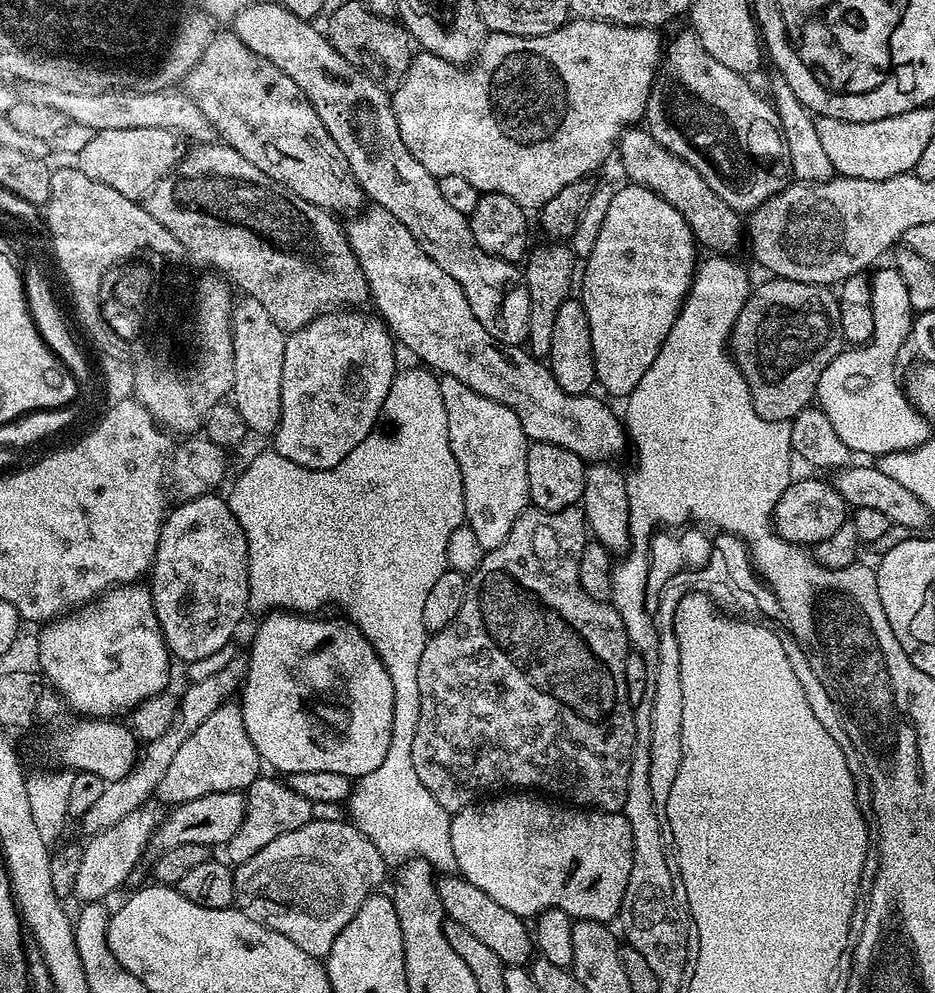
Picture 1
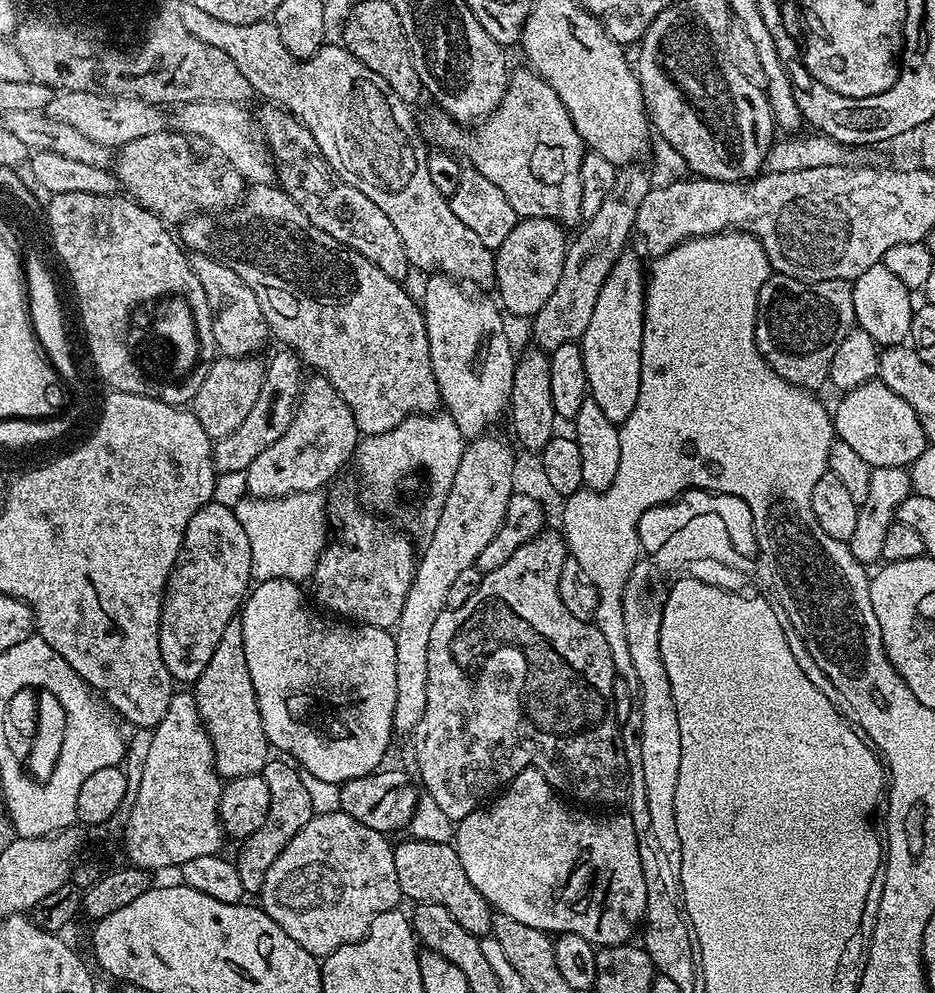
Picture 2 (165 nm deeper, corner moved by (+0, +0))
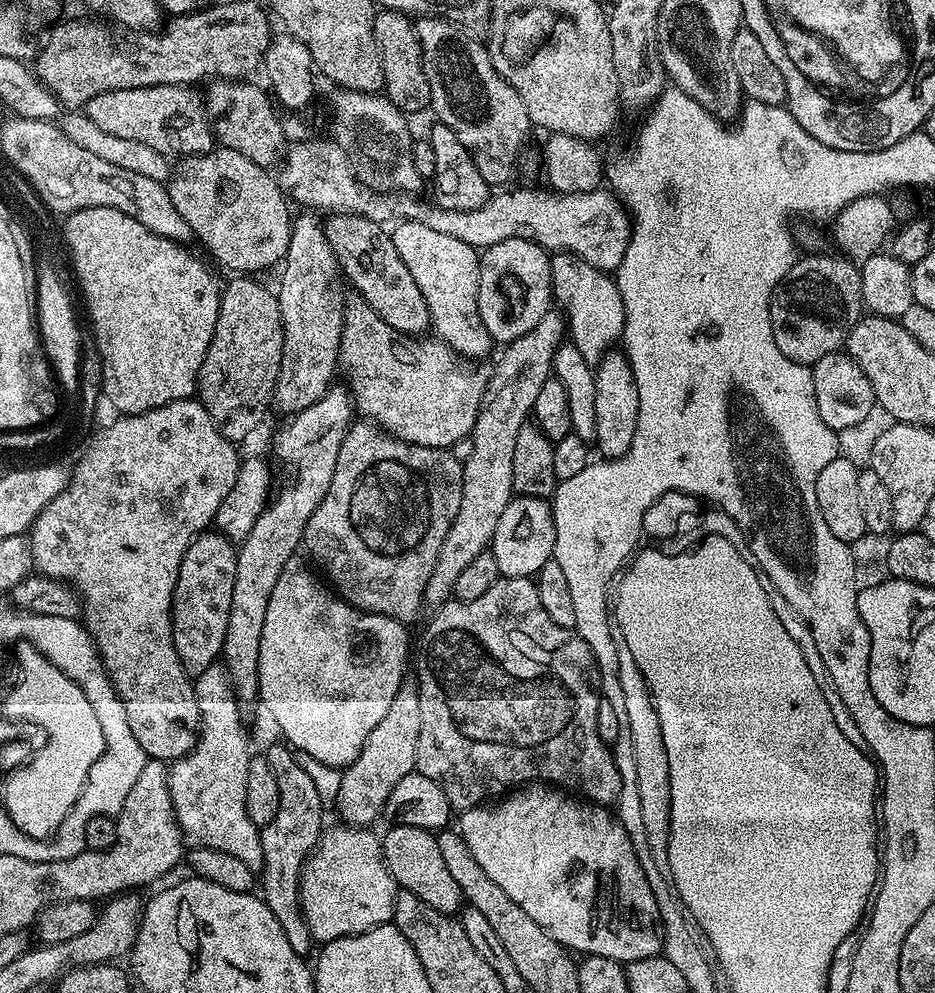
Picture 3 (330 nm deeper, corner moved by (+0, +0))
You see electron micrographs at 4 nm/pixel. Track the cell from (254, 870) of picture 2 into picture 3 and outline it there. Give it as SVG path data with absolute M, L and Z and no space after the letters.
M279 743L266 749L270 770L274 770L274 778L278 782L278 814L274 814L274 822L260 828L264 858L262 899L270 914L278 918L278 926L282 926L290 946L299 956L307 957L314 941L300 905L300 876L326 828L324 800L320 797L315 778L296 761L297 753L287 743Z

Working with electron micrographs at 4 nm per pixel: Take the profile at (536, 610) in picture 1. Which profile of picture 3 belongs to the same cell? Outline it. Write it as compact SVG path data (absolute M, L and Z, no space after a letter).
M501 576L494 582L494 586L490 586L490 590L486 590L486 594L482 594L482 598L473 600L453 598L448 603L439 605L435 612L436 617L429 622L428 629L420 640L420 653L417 656L415 653L414 656L414 664L416 660L414 679L422 702L422 734L418 734L416 771L438 782L438 786L442 786L446 798L456 810L475 808L529 782L547 782L549 785L559 786L569 793L579 794L593 804L615 805L622 794L622 774L618 774L616 758L612 755L611 747L604 744L599 737L598 712L601 695L598 691L596 660L590 654L590 646L582 642L582 638L575 630L558 626L558 622L554 622L546 614L546 610L542 610L542 598L538 598L535 579L526 576L522 578Z

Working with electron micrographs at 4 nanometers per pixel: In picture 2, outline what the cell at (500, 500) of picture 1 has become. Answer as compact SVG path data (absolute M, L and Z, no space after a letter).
M432 274L424 284L422 311L430 342L430 366L438 382L443 411L452 417L464 437L475 438L485 435L491 429L488 427L498 423L500 415L508 412L508 399L512 393L518 356L517 353L512 353L512 344L504 333L505 317L501 309L493 301L492 305L490 301L479 300L467 291L471 292L463 283L450 276Z

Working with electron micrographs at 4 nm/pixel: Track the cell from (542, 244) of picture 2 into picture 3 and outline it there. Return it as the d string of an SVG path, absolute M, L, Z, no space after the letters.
M508 238L479 253L480 277L478 278L478 314L482 318L482 326L492 335L497 345L507 346L513 340L522 338L526 330L534 330L538 322L553 307L552 298L552 256L547 248L538 246L526 238Z

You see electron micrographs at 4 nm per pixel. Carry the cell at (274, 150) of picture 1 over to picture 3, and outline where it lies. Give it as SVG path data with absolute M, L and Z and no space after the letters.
M341 212L329 217L324 224L324 233L340 264L341 273L360 291L357 292L359 299L369 304L387 324L394 326L394 330L414 337L427 333L432 327L432 319L426 298L422 298L418 282L414 282L410 270L406 270L406 262L402 262L398 250L394 250L391 235L365 216Z

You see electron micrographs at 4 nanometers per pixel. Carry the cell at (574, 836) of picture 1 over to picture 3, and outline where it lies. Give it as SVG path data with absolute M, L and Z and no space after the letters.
M536 782L531 786L517 787L511 794L495 802L485 802L475 808L465 808L459 816L458 831L466 846L470 846L470 854L474 854L474 862L478 862L478 866L486 870L486 875L509 898L514 898L514 902L518 902L518 906L522 906L522 910L526 910L526 914L530 914L530 918L534 918L534 922L538 922L538 926L542 926L542 930L549 932L559 944L563 944L565 948L576 954L614 958L625 966L634 963L635 960L661 955L664 946L664 927L658 914L658 902L654 898L654 890L650 890L650 882L646 882L646 874L642 874L638 854L630 842L630 834L626 834L626 826L615 811L609 810L605 805L593 804L583 798L577 798L559 787L545 786Z

